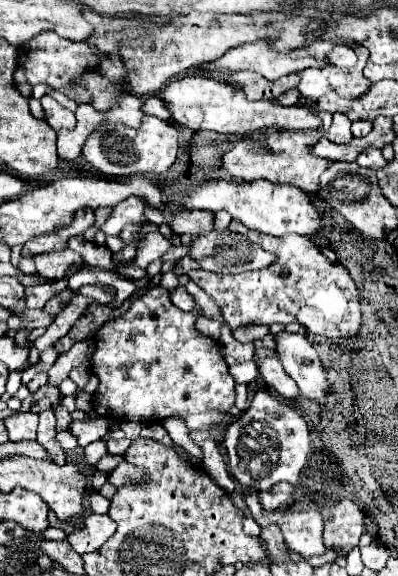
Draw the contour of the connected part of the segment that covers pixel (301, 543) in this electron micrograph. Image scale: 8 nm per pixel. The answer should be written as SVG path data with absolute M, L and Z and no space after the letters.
M257 493L247 495L245 501L255 521L262 527L271 523L279 525L285 543L301 557L323 555L327 551L323 545L325 523L319 511L303 509L295 513L267 512L260 505Z

